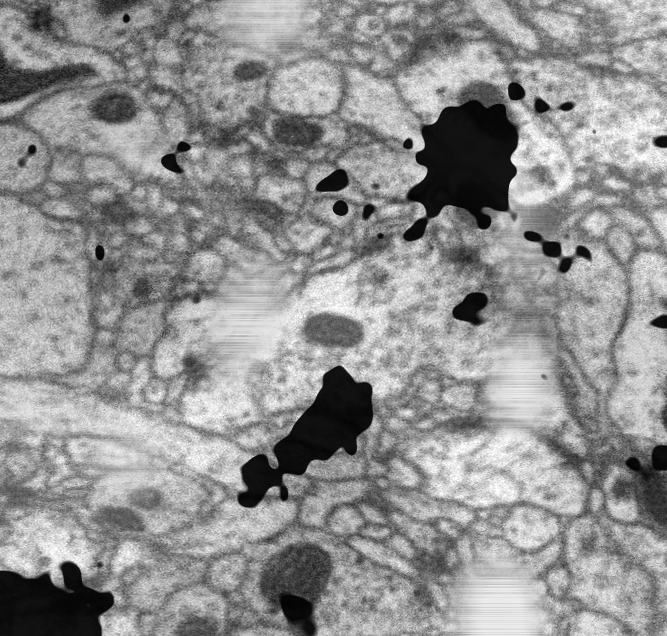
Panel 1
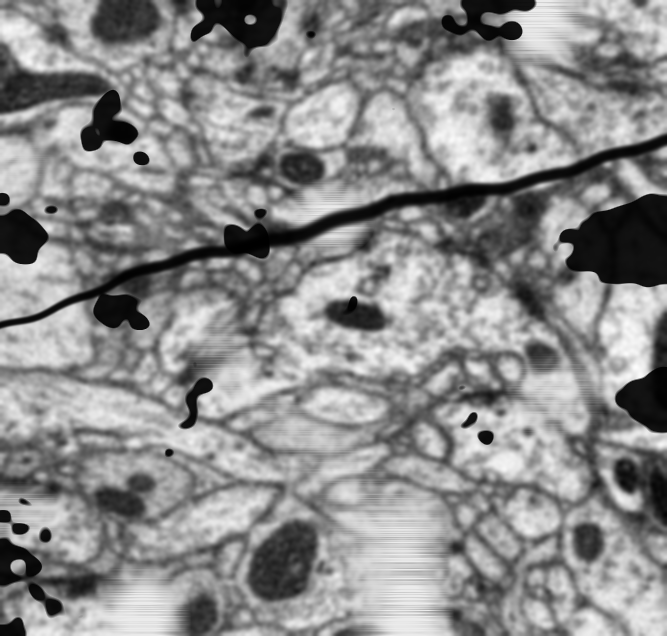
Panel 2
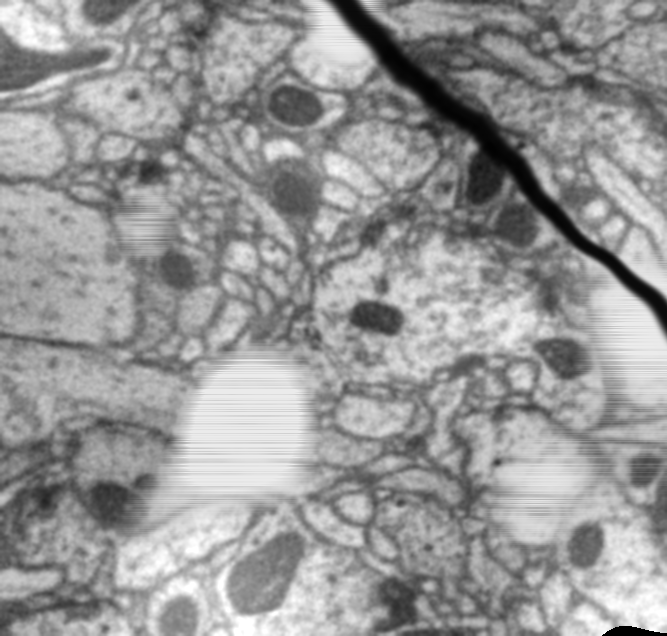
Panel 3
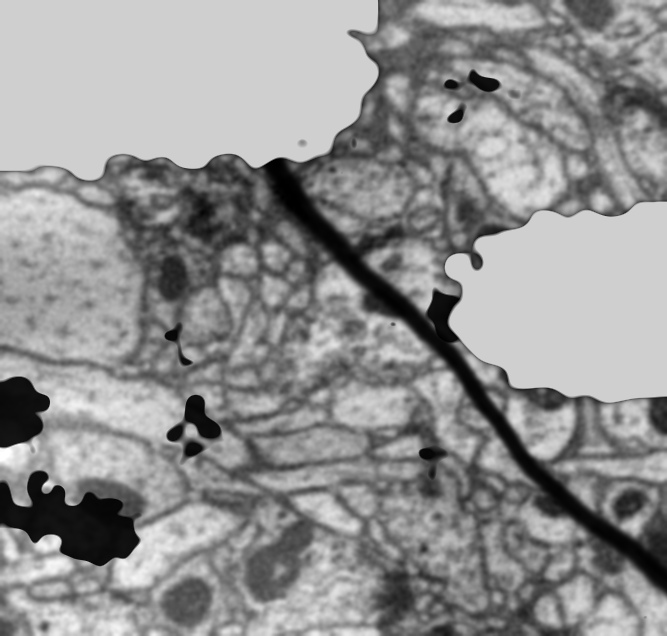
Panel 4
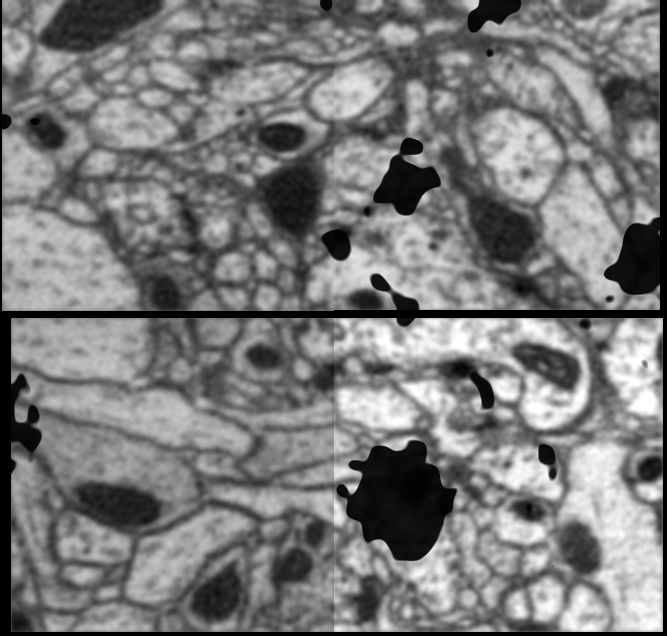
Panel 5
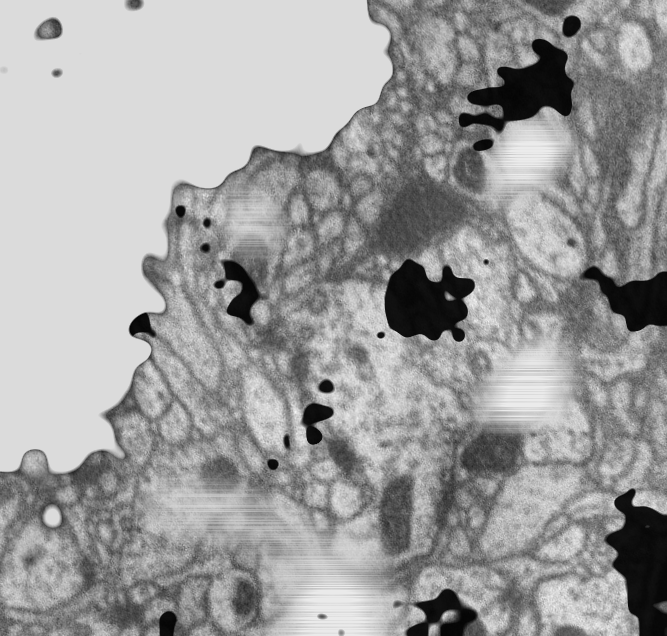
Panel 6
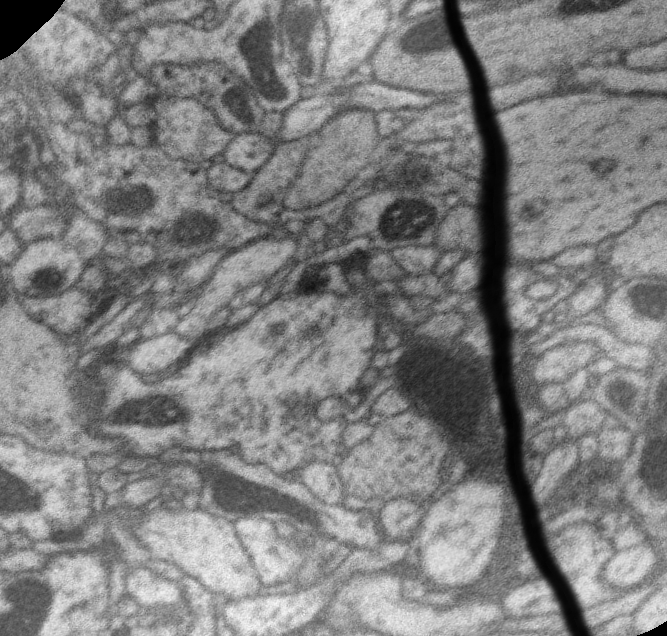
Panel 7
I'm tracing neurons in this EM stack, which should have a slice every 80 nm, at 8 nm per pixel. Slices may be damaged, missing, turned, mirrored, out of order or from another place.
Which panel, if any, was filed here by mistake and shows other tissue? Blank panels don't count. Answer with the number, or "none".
none

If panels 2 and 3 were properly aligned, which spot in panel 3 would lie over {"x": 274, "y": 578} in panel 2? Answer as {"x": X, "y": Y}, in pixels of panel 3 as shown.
{"x": 252, "y": 591}

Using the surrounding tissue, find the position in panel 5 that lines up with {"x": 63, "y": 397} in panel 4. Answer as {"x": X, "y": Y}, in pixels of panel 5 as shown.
{"x": 72, "y": 410}

